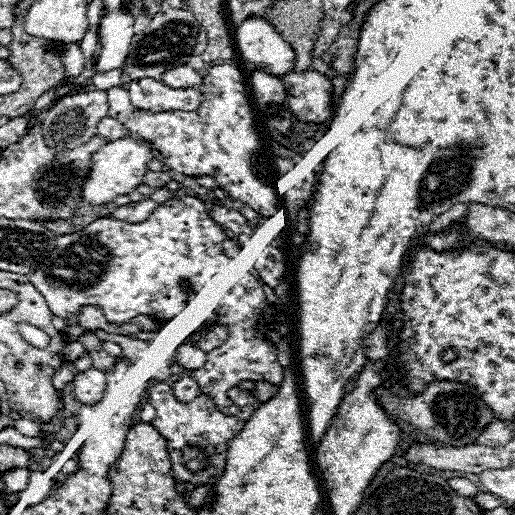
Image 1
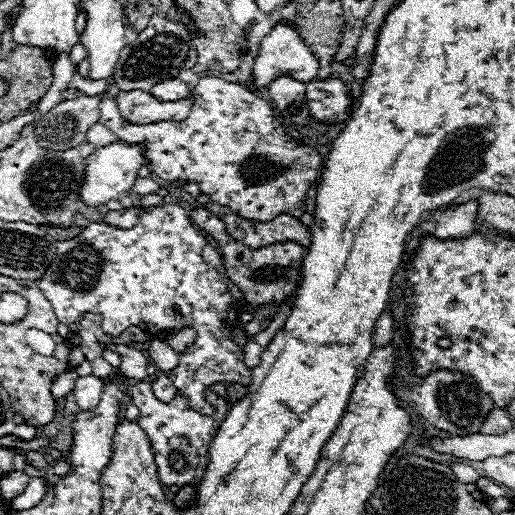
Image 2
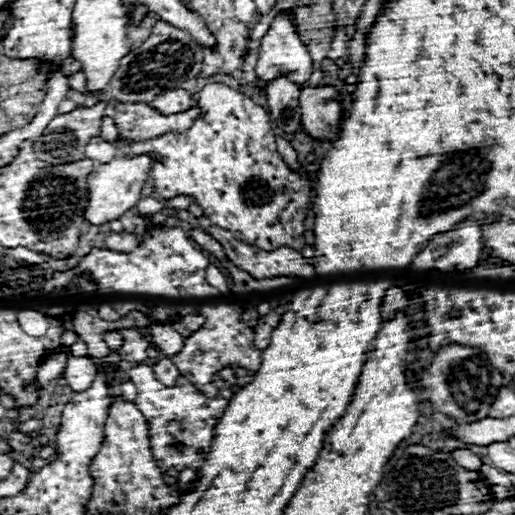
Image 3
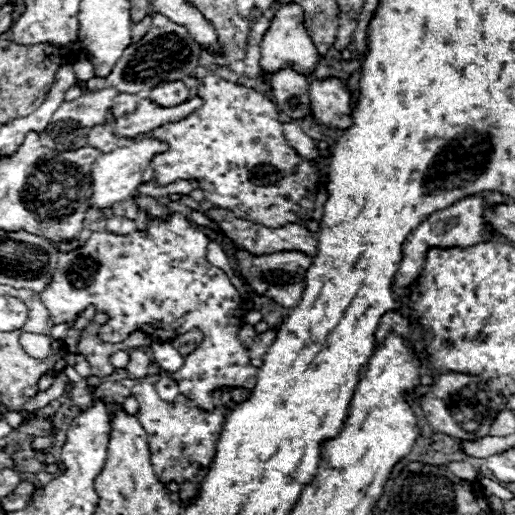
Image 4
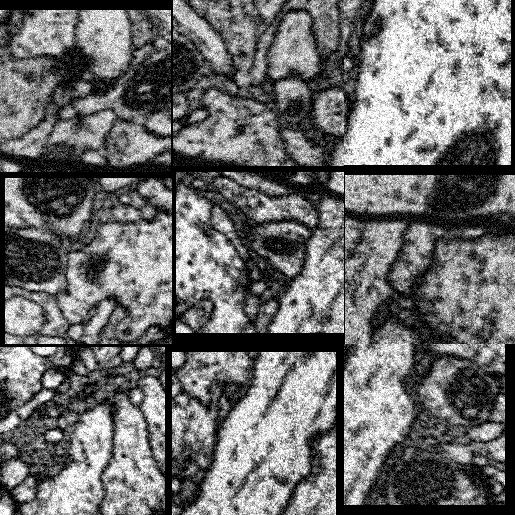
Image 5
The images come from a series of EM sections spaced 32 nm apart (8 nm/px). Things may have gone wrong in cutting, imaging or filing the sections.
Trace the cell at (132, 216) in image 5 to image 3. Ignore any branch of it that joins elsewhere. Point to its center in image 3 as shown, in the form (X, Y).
(119, 242)

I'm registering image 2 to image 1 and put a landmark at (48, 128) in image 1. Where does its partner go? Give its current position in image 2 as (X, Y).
(39, 132)

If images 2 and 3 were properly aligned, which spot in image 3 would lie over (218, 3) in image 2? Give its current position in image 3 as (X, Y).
(223, 5)

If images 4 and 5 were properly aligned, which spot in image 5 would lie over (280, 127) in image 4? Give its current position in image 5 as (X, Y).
(279, 135)

